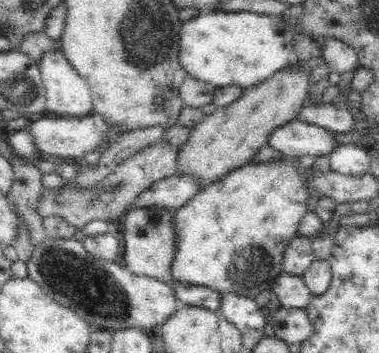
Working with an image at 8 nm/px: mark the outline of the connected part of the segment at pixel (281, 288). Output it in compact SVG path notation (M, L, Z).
M285 271L275 277L271 289L276 293L281 306L293 309L305 309L314 296L302 276Z

